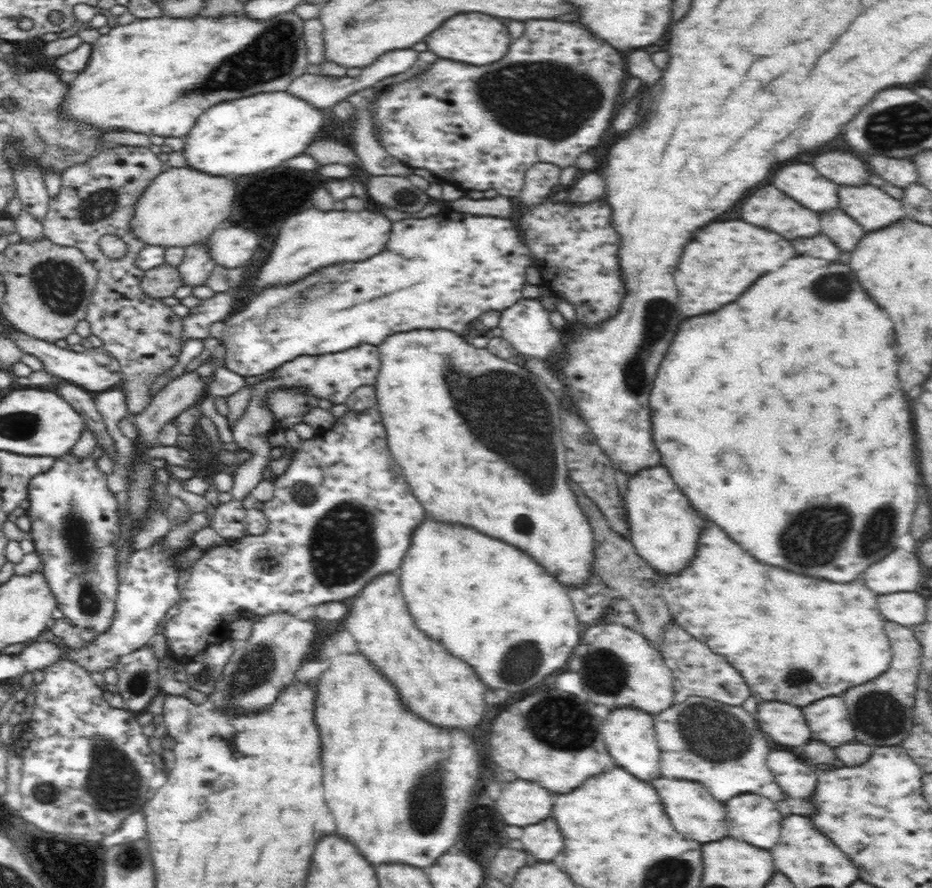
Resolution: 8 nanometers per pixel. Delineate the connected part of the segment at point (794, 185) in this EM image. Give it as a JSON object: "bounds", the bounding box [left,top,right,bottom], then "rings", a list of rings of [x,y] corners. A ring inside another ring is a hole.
{"bounds":[774,160,839,213],"rings":[[[810,160],[806,164],[794,162],[794,166],[786,166],[786,170],[774,178],[774,186],[816,213],[839,208],[838,185],[822,176],[810,164]]]}

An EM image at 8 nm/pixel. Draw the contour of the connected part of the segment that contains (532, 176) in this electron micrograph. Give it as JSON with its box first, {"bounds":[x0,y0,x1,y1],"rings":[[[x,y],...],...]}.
{"bounds":[515,162,561,204],"rings":[[[540,162],[532,165],[524,177],[524,186],[515,202],[522,204],[538,204],[542,198],[550,196],[552,190],[559,185],[558,177],[561,168],[554,163]]]}

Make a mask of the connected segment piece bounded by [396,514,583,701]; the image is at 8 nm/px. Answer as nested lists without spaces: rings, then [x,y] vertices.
[[[425,514],[396,572],[407,609],[419,630],[439,640],[454,657],[470,664],[486,685],[486,694],[510,694],[511,701],[530,694],[530,690],[538,690],[538,682],[544,676],[566,666],[568,654],[576,648],[583,626],[561,582],[551,574],[542,574],[526,554],[518,554],[518,550],[506,544],[496,538],[482,538],[482,534],[470,526],[436,522]]]

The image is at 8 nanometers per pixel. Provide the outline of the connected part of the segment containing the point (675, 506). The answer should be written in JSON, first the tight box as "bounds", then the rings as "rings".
{"bounds":[624,465,705,574],"rings":[[[662,465],[638,470],[627,484],[624,506],[629,515],[629,539],[639,556],[659,574],[680,572],[694,559],[698,534],[705,528],[703,516],[691,506],[690,499],[676,486]]]}

